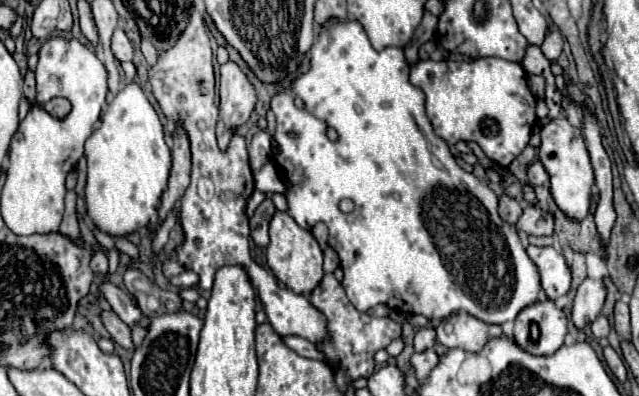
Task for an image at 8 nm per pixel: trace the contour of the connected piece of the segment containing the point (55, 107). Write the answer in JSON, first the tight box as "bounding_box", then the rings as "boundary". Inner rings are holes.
{"bounding_box":[41,99,71,115],"boundary":[[[53,99],[53,101],[49,101],[49,103],[43,103],[41,107],[43,107],[45,111],[49,111],[51,115],[55,115],[55,113],[69,113],[69,111],[71,111],[69,105],[71,105],[71,103],[65,101],[65,99]],[[63,103],[65,103],[67,107],[61,107]]]}

